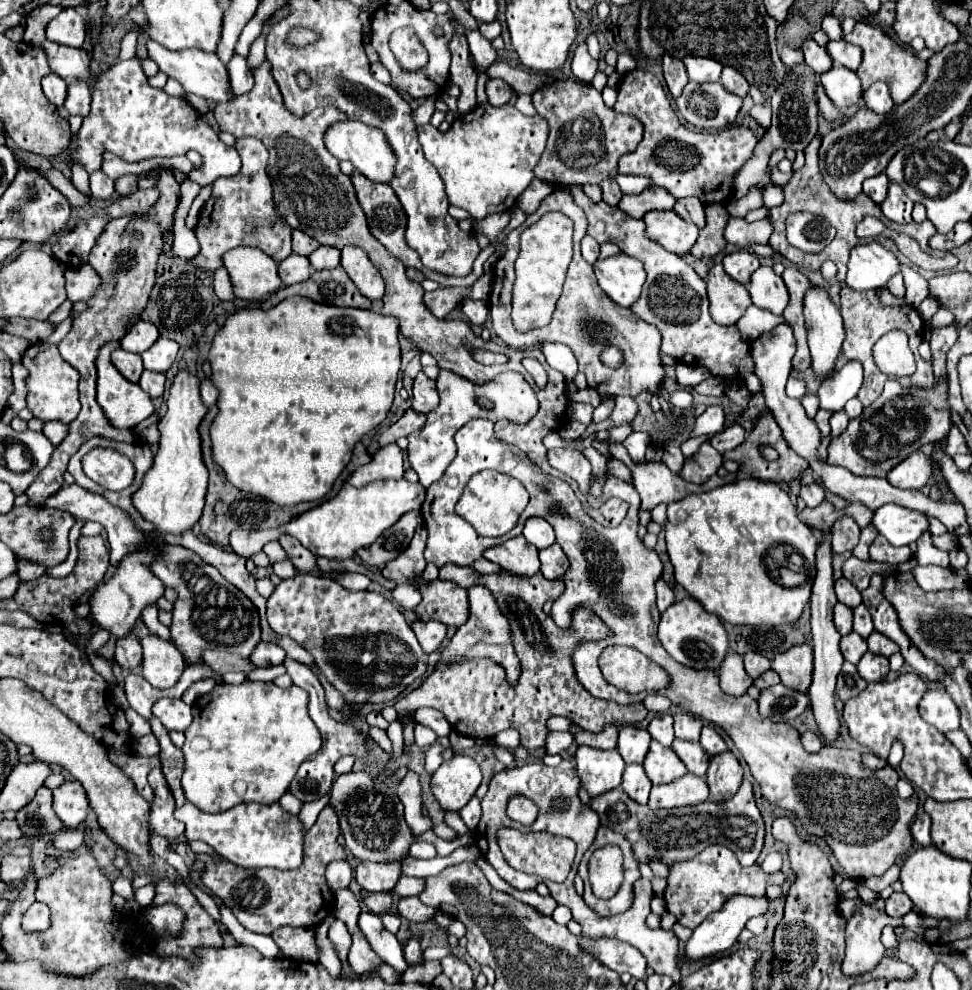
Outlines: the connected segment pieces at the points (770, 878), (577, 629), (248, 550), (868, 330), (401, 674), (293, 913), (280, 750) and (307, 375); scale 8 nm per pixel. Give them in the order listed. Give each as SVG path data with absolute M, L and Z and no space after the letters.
M713 845L707 847L703 853L695 855L693 859L681 863L677 861L669 867L667 889L663 897L667 903L667 911L673 913L681 925L695 929L699 923L705 921L707 915L721 909L727 897L741 891L745 891L747 895L765 895L765 889L769 885L781 887L785 881L787 877L781 871L765 873L757 863L751 867L743 867L731 849L723 845Z
M445 565L439 571L441 581L453 581L455 585L469 589L473 585L487 587L501 613L509 619L513 631L515 653L521 659L523 673L515 687L507 685L503 679L503 667L499 667L491 659L475 659L461 661L455 665L437 665L437 669L409 695L401 697L395 703L399 717L405 713L415 715L413 711L419 707L433 707L445 715L451 727L467 737L495 737L503 729L517 729L521 735L521 745L525 749L539 749L545 745L547 727L545 721L553 715L567 717L571 723L579 725L585 731L601 731L607 723L637 723L647 717L647 709L643 703L633 705L617 705L613 701L601 701L591 697L575 679L575 671L571 667L571 655L575 645L581 639L605 639L609 635L607 625L585 607L578 607L573 614L573 631L559 629L553 619L543 611L545 601L555 599L563 593L563 579L547 581L541 573L535 577L517 577L509 573L495 575L479 575L471 567L455 567Z
M407 479L399 481L373 481L363 489L355 489L353 485L345 483L343 489L323 505L309 509L276 529L249 531L236 529L231 533L231 549L239 555L254 555L259 553L265 543L278 540L281 535L293 535L307 547L315 557L327 559L351 559L357 549L371 545L385 529L389 529L403 513L421 509L425 497L425 489L419 483L409 483Z
M841 287L841 315L843 315L843 321L845 321L845 341L843 341L843 355L845 359L857 359L861 365L863 365L863 371L865 371L865 379L863 379L863 387L859 391L859 399L865 407L869 407L883 391L883 383L887 381L887 375L883 375L875 361L873 361L873 355L871 355L871 347L875 345L875 341L885 335L887 331L891 329L901 329L907 333L909 337L909 347L911 351L915 353L915 361L917 361L917 371L913 373L913 377L909 379L911 387L933 387L935 383L935 375L933 375L933 367L929 361L923 361L917 353L917 347L919 343L923 341L925 337L925 331L923 331L923 319L919 317L919 313L915 309L911 309L909 305L905 307L887 307L879 301L879 295L875 291L853 291L849 287Z
M295 575L277 585L275 593L267 601L267 621L279 635L287 635L303 645L319 665L327 681L341 691L349 703L373 703L383 705L393 701L407 685L423 677L427 671L427 655L419 647L419 641L407 625L403 613L381 593L373 591L347 591L339 583L325 577Z
M327 805L321 813L317 823L305 835L305 849L303 849L303 863L299 869L293 871L279 871L279 869L243 869L227 859L215 861L213 857L197 857L205 863L201 871L203 885L217 895L223 905L227 905L237 921L253 931L271 935L277 927L317 927L333 909L333 893L325 879L325 869L335 859L347 859L345 849L337 843L339 837L339 821L335 811Z
M217 681L217 685L213 687L211 693L203 695L201 699L197 699L193 703L193 725L185 729L185 745L183 745L183 755L185 755L185 769L183 769L183 777L181 777L181 785L183 785L183 791L185 791L185 797L187 801L191 801L195 807L199 807L201 811L207 811L207 813L219 813L219 811L225 811L225 809L231 809L233 805L239 805L239 803L249 803L249 801L255 801L255 803L277 803L281 799L281 795L289 789L289 783L291 779L295 777L299 765L313 753L317 753L321 749L321 735L319 735L319 729L315 727L315 723L311 721L309 713L307 713L307 691L301 689L301 687L289 687L289 689L279 689L277 685L273 683L253 683L253 681L243 681L241 685L229 685L225 681Z
M289 297L281 301L279 305L271 307L269 311L261 309L241 309L235 315L231 315L223 329L215 335L213 347L209 351L209 363L213 369L213 383L219 389L219 413L211 425L211 441L213 441L213 459L217 465L223 467L227 473L227 479L241 491L261 495L277 505L297 505L301 499L315 501L329 493L339 473L345 469L345 465L351 461L353 447L361 437L369 431L373 431L389 413L393 405L393 393L397 383L397 373L401 365L401 351L399 351L399 321L389 315L381 315L367 309L351 309L351 307L333 307L309 301L307 297Z

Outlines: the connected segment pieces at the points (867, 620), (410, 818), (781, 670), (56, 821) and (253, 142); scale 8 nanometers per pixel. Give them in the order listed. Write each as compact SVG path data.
M859 605L853 609L853 615L855 615L855 621L853 621L853 631L859 633L863 639L867 639L873 631L873 621L871 621L871 615L867 611L865 605Z
M408 771L398 785L397 797L405 805L405 819L415 837L423 835L427 829L433 827L431 819L425 819L421 813L421 786L418 774Z
M807 643L793 645L773 659L771 669L779 673L783 685L797 691L807 691L811 685L811 673L813 673L811 657L813 657L811 645Z
M41 787L35 799L17 813L17 823L25 837L37 837L41 833L57 833L63 829L61 819L53 811L53 793L47 787Z
M243 137L235 141L235 149L241 155L243 167L233 177L219 177L213 183L213 195L203 205L195 235L201 243L201 253L193 259L203 269L219 269L221 255L235 247L257 247L277 263L291 255L291 227L275 219L275 203L271 195L271 179L267 177L269 153L255 137Z

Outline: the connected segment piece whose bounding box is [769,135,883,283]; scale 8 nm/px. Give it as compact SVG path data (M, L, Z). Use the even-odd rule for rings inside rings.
M817 135L811 145L807 145L807 161L805 161L805 167L793 175L793 179L783 187L785 189L785 203L771 209L771 223L775 227L771 239L769 239L769 245L779 251L787 261L795 263L797 267L803 267L803 269L819 269L823 265L823 261L831 259L835 265L837 265L837 281L845 281L845 273L847 273L847 259L849 259L849 253L855 245L861 243L861 239L855 235L855 227L857 223L865 217L865 215L873 215L877 219L883 221L883 213L879 209L879 205L872 201L863 192L859 193L851 201L839 201L829 189L827 189L827 183L823 181L821 173L819 173L819 167L817 167L817 159L819 159L819 145L821 145L821 135ZM795 211L807 211L817 215L817 217L823 217L837 229L837 237L833 239L831 243L831 251L823 251L823 253L803 253L803 251L797 251L795 247L791 247L787 243L787 237L785 237L785 219L789 213L795 213Z

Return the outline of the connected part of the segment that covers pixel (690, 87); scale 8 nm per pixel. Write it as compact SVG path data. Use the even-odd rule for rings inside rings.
M689 81L675 103L689 125L705 131L731 125L741 109L741 99L729 93L721 83Z

